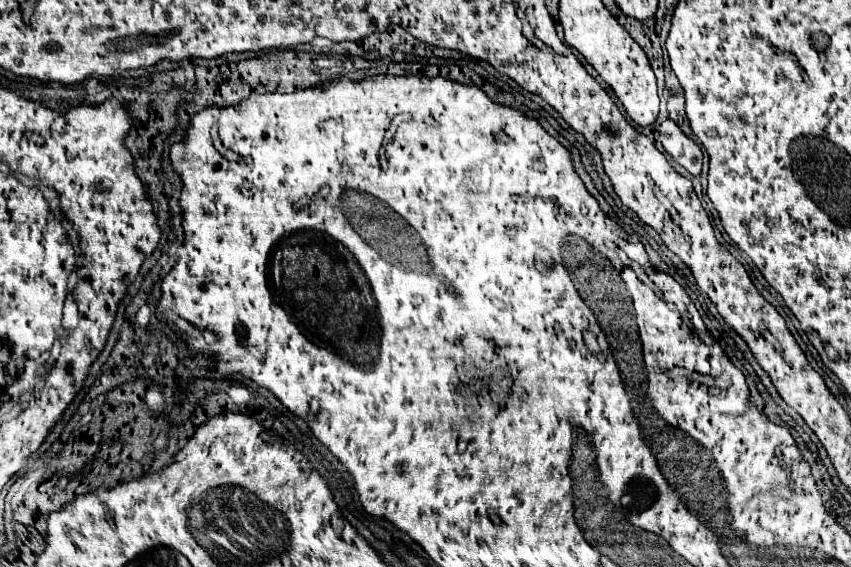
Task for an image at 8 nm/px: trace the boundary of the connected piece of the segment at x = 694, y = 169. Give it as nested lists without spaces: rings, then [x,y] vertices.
[[[667,119],[661,123],[661,143],[665,147],[665,151],[681,165],[685,167],[691,175],[699,175],[701,173],[701,159],[703,153],[699,149],[699,145],[689,139],[675,121]]]

